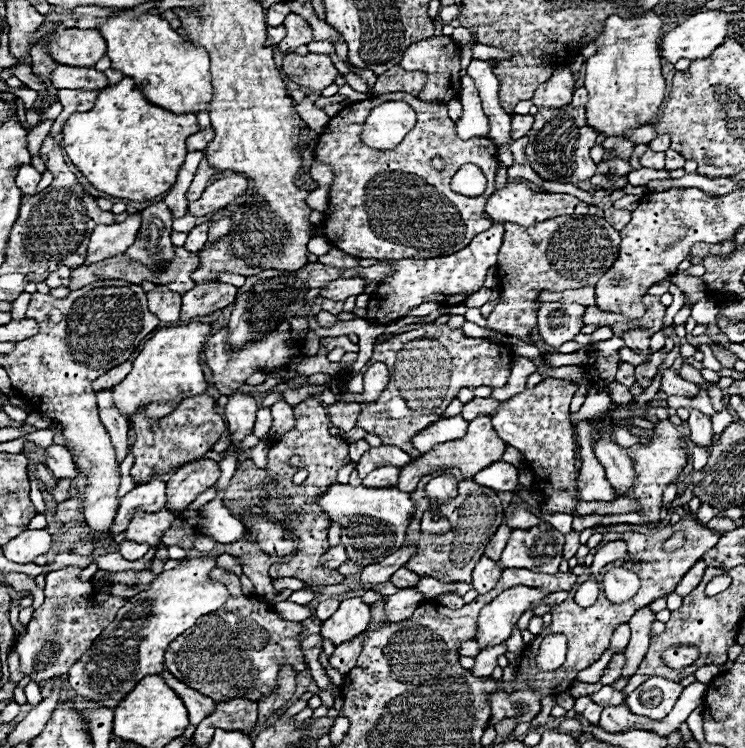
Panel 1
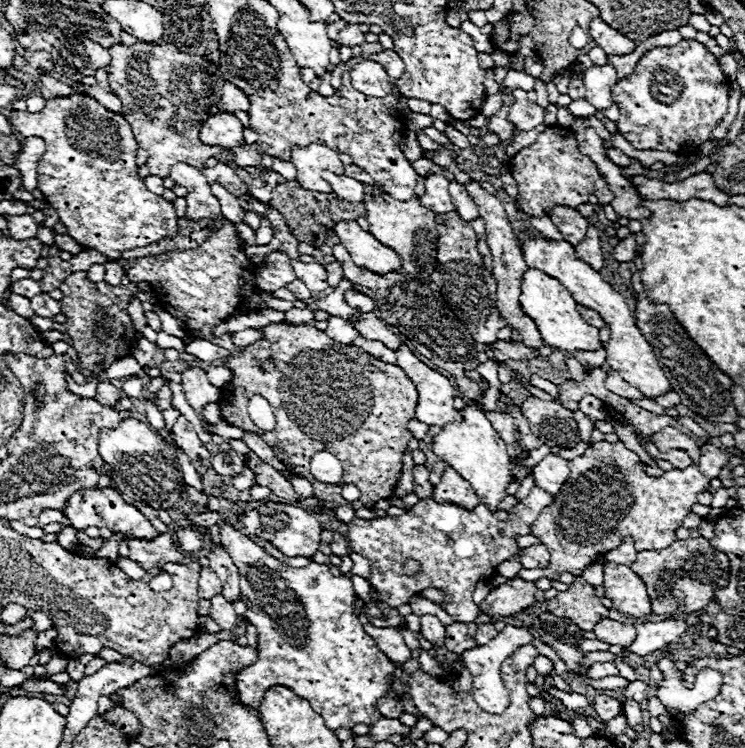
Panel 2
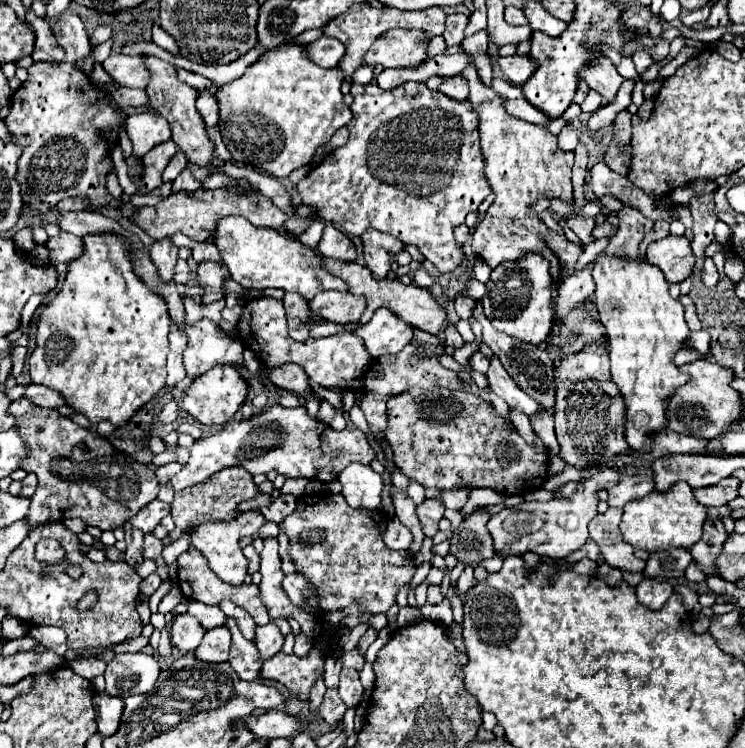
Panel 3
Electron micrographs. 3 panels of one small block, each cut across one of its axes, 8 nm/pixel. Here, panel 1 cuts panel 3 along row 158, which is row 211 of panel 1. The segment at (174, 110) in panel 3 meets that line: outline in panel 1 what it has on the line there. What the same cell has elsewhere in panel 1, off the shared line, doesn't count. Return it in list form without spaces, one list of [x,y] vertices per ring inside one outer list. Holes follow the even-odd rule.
[[[238,174],[224,176],[216,180],[212,186],[208,186],[204,194],[188,206],[188,212],[192,212],[194,216],[206,216],[210,212],[222,210],[234,198],[246,194],[246,190],[248,190],[248,180],[244,176],[238,176]]]

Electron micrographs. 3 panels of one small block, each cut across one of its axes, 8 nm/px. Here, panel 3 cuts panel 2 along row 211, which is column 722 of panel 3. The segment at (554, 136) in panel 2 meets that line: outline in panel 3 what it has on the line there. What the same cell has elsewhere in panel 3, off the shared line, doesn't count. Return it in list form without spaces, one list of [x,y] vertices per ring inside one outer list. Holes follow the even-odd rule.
[[[708,516],[704,522],[704,534],[702,534],[700,542],[696,542],[696,546],[690,548],[696,566],[706,576],[716,574],[716,558],[720,556],[726,538],[728,538],[728,532],[726,532],[722,520]]]

